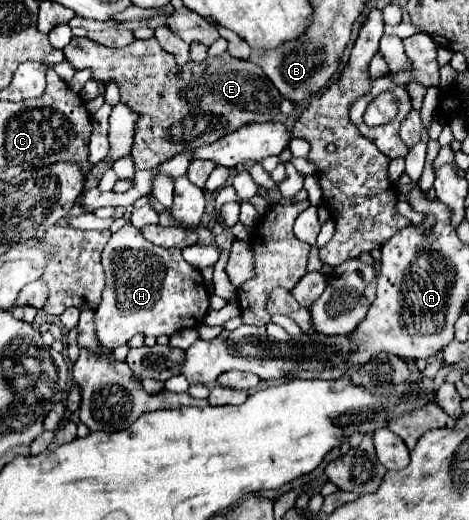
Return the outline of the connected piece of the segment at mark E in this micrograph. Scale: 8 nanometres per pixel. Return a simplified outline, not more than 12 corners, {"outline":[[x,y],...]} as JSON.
{"outline":[[71,38],[65,60],[119,86],[133,160],[173,156],[279,116],[245,60],[175,58],[157,40]]}

